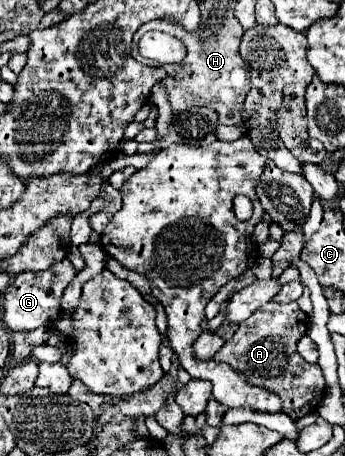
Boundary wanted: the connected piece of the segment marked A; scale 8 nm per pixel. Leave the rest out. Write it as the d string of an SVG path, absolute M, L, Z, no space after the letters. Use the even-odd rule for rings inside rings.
M267 303L257 309L249 319L239 323L233 339L227 341L213 357L217 363L227 363L237 369L251 385L263 387L283 401L283 411L291 419L301 419L307 413L315 411L325 397L327 385L323 379L323 369L319 365L311 365L301 359L297 353L297 341L303 333L307 333L309 317L297 307L297 303Z

